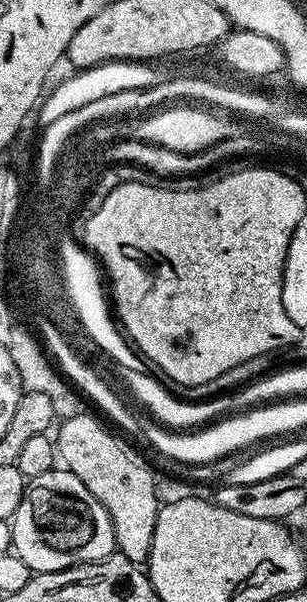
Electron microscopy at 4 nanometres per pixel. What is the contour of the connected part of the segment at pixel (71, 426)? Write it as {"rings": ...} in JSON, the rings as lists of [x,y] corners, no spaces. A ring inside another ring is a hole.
{"rings":[[[71,415],[63,424],[61,423],[58,424],[60,427],[59,439],[57,435],[57,455],[62,466],[74,473],[77,481],[81,481],[81,485],[85,485],[85,489],[89,489],[89,493],[93,493],[93,497],[101,501],[105,513],[109,513],[118,554],[129,557],[129,561],[134,563],[146,564],[147,554],[150,553],[153,545],[153,529],[157,525],[161,506],[159,491],[155,488],[157,475],[149,459],[146,459],[133,444],[126,443],[131,441],[124,438],[122,434],[114,435],[115,431],[110,426],[102,427],[91,415]]]}

